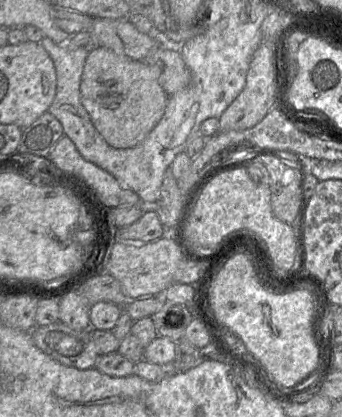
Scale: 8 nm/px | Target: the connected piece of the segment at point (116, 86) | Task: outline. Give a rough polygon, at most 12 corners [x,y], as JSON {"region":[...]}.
{"region":[[98,46],[81,102],[116,149],[141,143],[169,95],[144,61]]}

